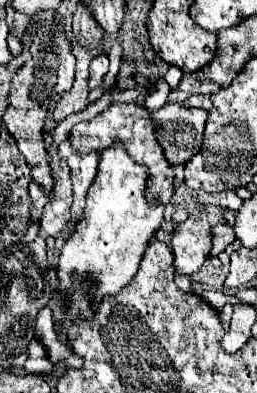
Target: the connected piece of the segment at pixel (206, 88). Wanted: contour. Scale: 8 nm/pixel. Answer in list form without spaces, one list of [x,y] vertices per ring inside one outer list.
[[[192,73],[192,75],[184,75],[180,79],[178,89],[170,91],[168,101],[170,103],[176,103],[176,101],[184,103],[194,93],[216,93],[218,89],[220,89],[220,85],[216,85],[216,81],[204,81],[202,77],[196,77],[196,73]]]

